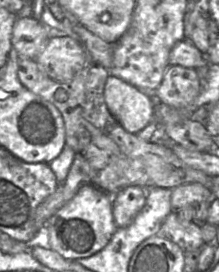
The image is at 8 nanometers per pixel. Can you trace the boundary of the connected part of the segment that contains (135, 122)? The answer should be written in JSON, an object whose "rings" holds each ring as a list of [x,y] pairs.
{"rings":[[[109,75],[104,87],[104,99],[116,121],[129,133],[137,134],[154,121],[152,94]]]}

